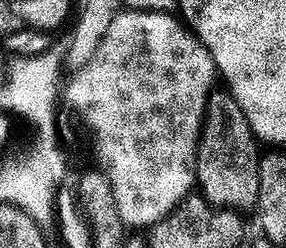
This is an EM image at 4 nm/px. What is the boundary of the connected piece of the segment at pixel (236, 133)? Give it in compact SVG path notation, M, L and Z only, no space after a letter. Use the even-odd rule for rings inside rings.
M227 91L213 92L208 99L208 112L204 114L204 123L200 127L200 144L196 150L196 185L202 190L202 195L211 201L217 209L233 211L255 210L259 187L259 156L257 142L252 136L252 128L246 123L238 103Z

